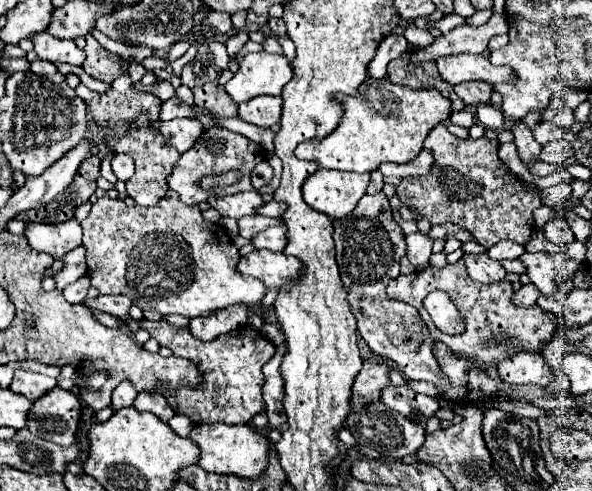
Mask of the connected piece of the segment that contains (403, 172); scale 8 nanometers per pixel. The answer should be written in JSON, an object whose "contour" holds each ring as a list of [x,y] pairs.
{"contour":[[[422,150],[412,162],[406,162],[406,164],[390,164],[390,162],[386,162],[386,164],[378,166],[378,170],[380,170],[382,176],[398,176],[398,178],[420,176],[420,174],[426,174],[430,170],[432,162],[434,162],[432,154]]]}

